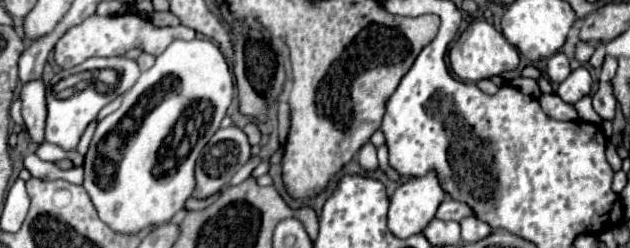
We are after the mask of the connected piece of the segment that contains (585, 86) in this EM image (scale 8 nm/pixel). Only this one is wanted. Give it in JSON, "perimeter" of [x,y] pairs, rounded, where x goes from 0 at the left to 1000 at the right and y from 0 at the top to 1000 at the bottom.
{"perimeter":[[[916,274],[910,282],[884,355],[884,379],[894,411],[913,419],[919,411],[925,387],[932,387],[938,371],[938,298],[932,290],[932,274]]]}

